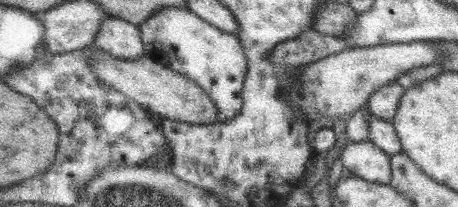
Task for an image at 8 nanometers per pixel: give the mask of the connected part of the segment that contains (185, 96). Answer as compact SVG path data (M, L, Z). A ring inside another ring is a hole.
M89 46L85 49L88 54L92 54L92 69L96 71L97 78L129 98L136 99L145 110L167 119L217 125L219 107L213 102L210 94L205 92L204 87L187 75L171 70L147 54L136 59L122 59L99 47L92 49Z

